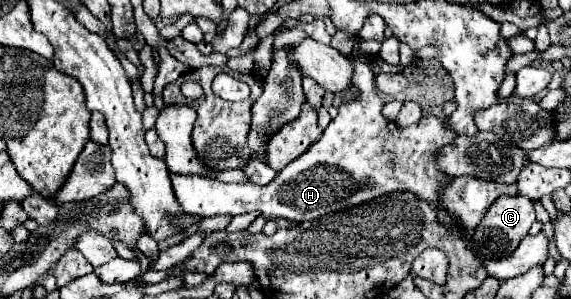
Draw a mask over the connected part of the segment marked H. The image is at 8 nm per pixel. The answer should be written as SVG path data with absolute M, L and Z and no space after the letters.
M349 55L353 61L353 79L351 87L359 93L357 99L343 101L339 105L337 117L327 125L321 139L315 141L301 157L291 161L277 177L259 187L251 183L221 183L211 181L209 177L175 177L171 175L171 183L175 189L175 197L183 205L183 211L193 217L213 217L213 215L243 215L251 211L259 211L267 219L287 219L291 223L303 223L309 219L317 219L329 213L337 213L343 209L351 209L355 205L379 199L383 195L395 191L411 191L417 199L427 201L443 227L451 229L467 241L467 247L477 257L479 265L487 269L487 273L499 281L511 279L515 275L523 275L531 265L545 263L547 259L547 239L543 233L527 235L519 247L507 257L487 257L481 253L473 235L459 223L451 219L451 213L445 209L441 201L441 191L447 187L453 177L443 173L437 167L439 151L455 141L457 133L449 129L447 117L425 115L419 123L409 127L399 127L397 123L383 117L383 99L375 91L375 75L367 63L359 57Z

